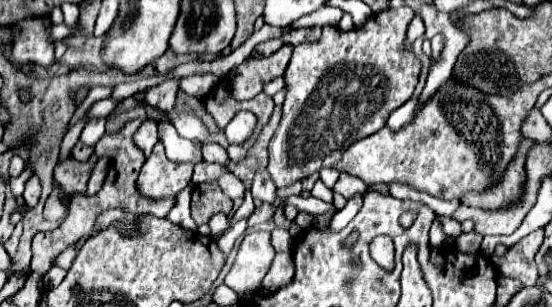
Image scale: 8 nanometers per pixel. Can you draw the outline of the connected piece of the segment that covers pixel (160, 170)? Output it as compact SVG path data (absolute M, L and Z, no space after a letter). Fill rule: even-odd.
M158 141L145 160L138 179L141 195L152 199L176 197L192 179L192 163L174 163L164 155L164 145Z

